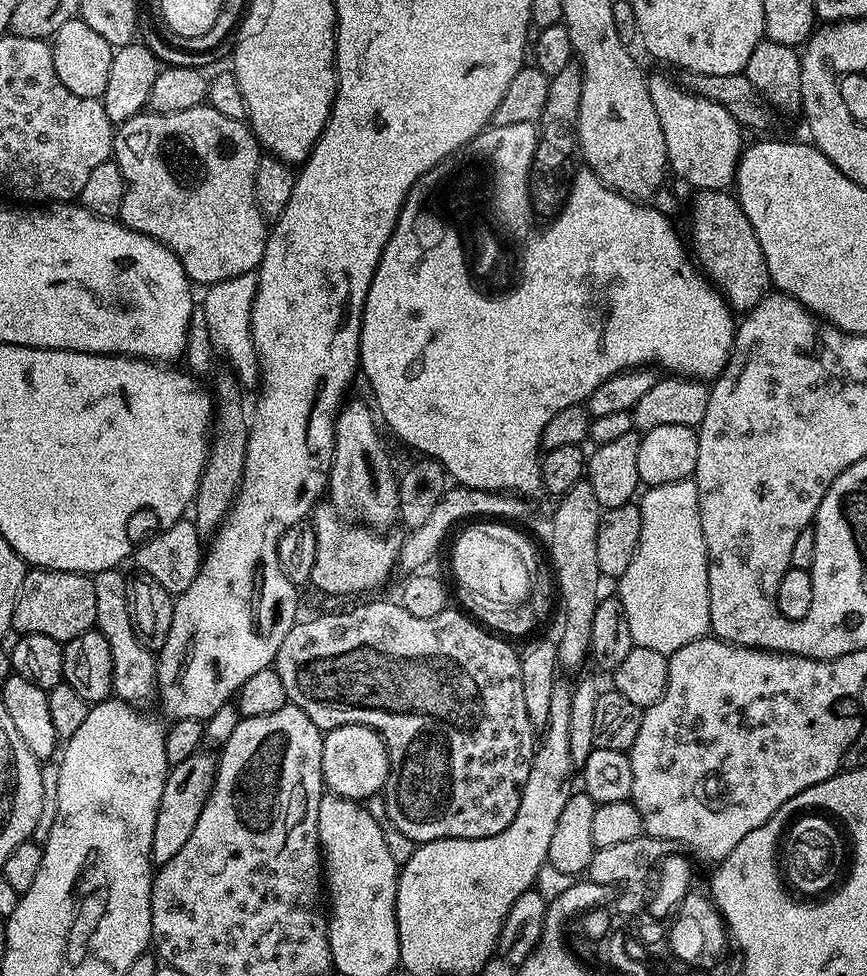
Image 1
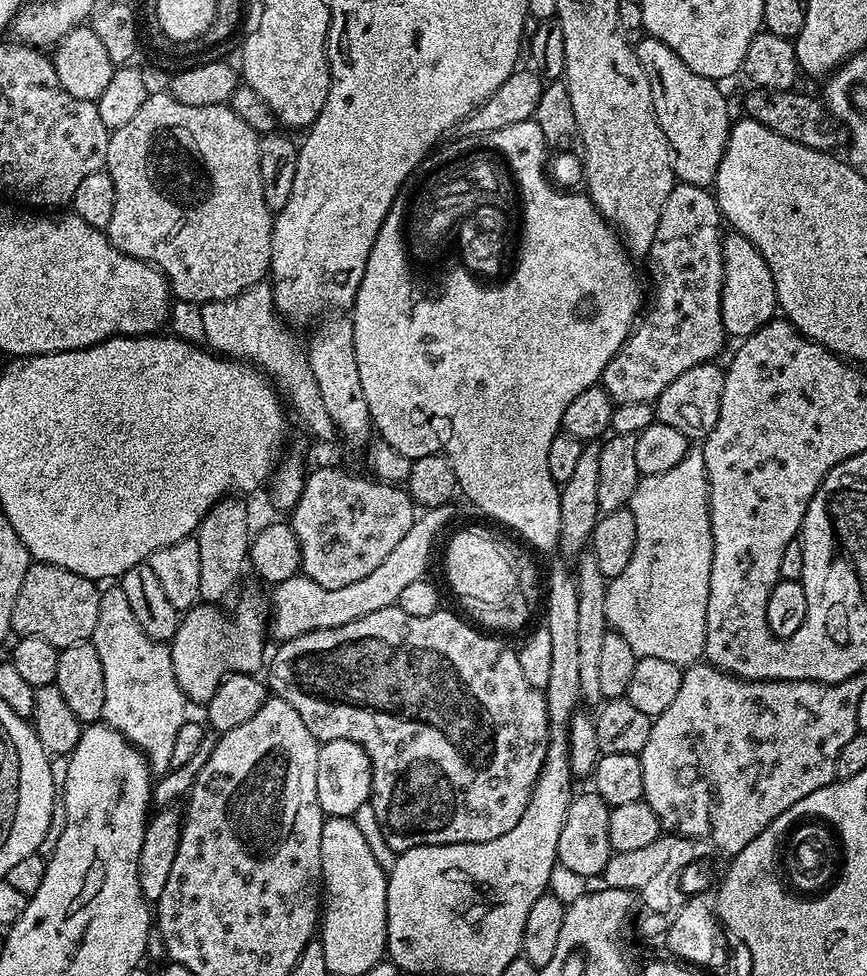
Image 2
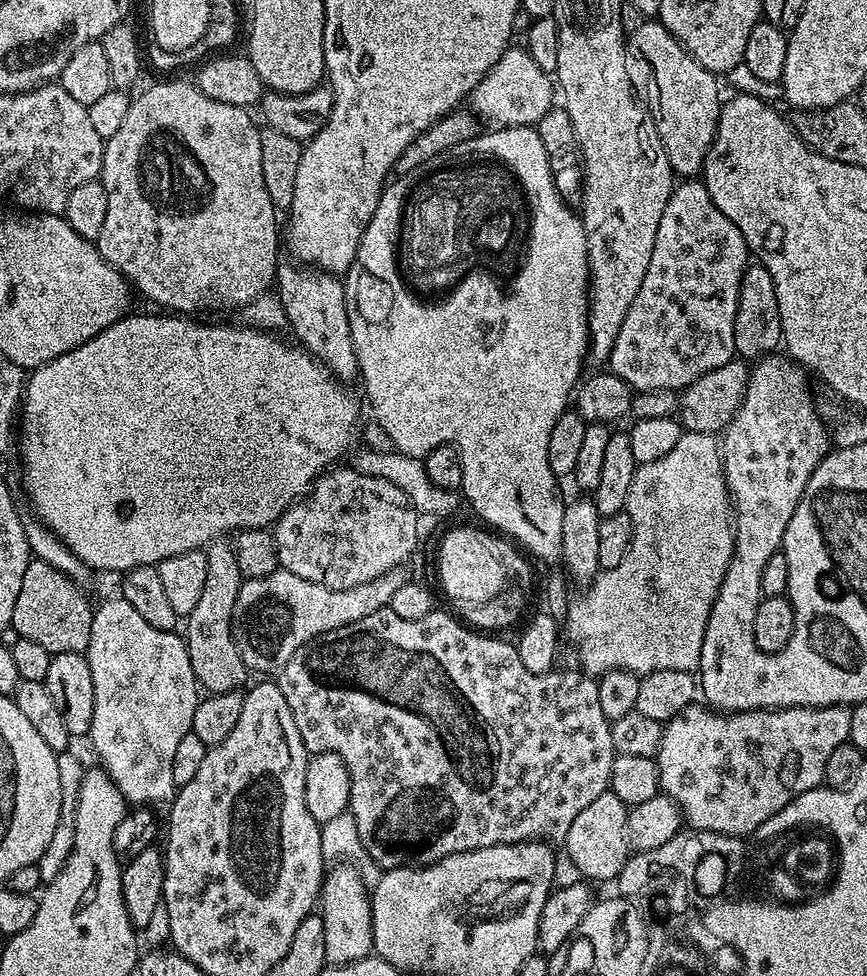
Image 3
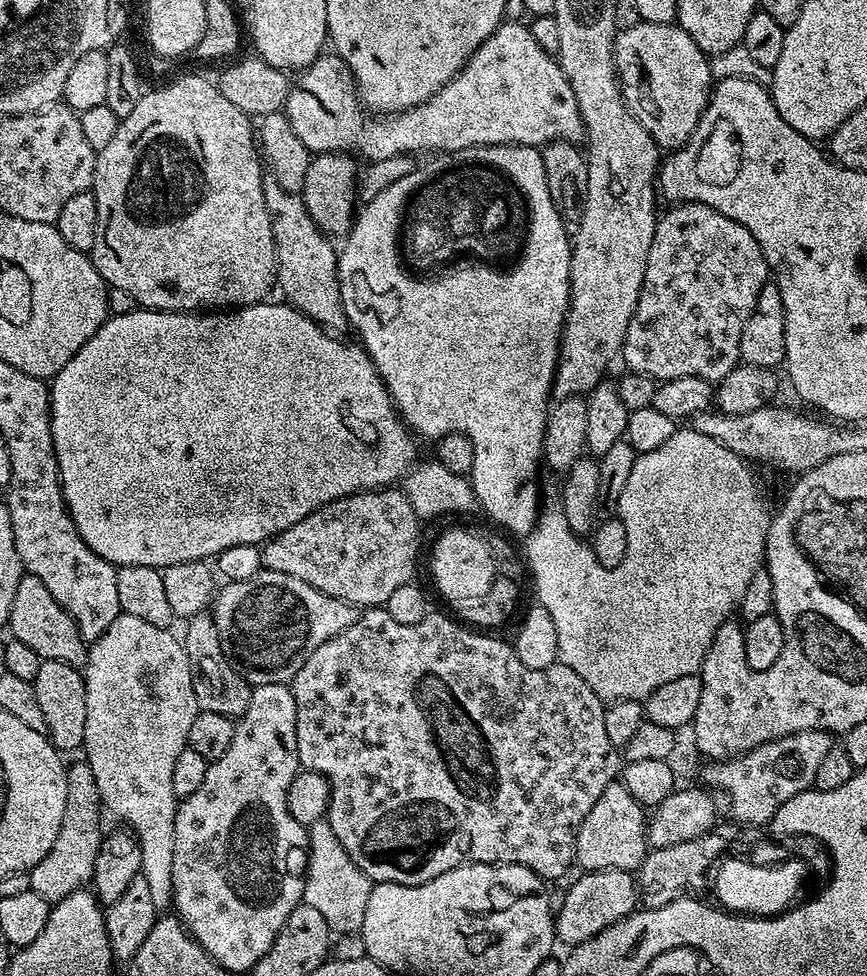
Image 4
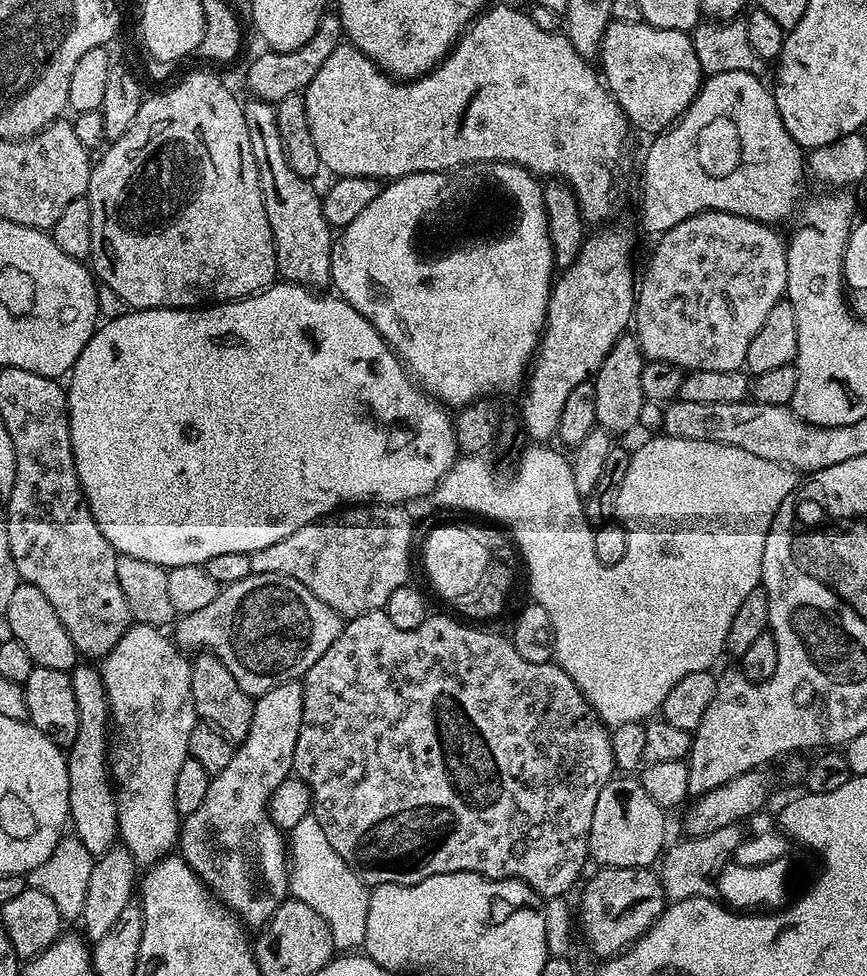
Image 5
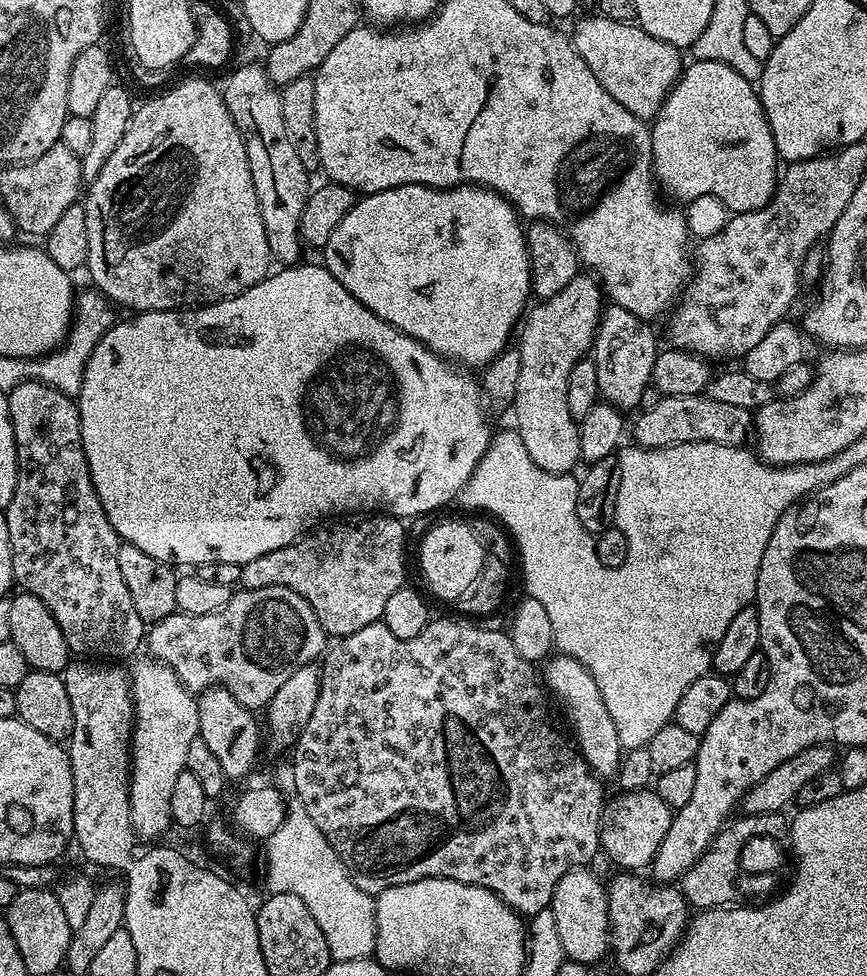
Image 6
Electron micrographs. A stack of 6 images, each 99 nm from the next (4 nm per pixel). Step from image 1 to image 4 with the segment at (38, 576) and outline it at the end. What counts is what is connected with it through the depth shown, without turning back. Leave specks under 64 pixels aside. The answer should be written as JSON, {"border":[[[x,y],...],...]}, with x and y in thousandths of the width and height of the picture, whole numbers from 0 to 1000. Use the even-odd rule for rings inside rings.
{"border":[[[28,589],[16,608],[16,621],[12,621],[9,637],[21,658],[30,658],[47,676],[66,676],[96,682],[101,679],[103,661],[95,654],[88,634],[74,624],[44,592]]]}

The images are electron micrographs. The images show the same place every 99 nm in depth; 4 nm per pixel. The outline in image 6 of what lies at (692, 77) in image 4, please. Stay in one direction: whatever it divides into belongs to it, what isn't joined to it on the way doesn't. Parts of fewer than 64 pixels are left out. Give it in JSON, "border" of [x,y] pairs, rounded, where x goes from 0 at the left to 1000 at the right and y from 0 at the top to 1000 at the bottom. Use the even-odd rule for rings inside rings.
{"border":[[[684,14],[666,23],[664,34],[659,34],[657,40],[676,68],[681,68],[681,76],[699,88],[699,96],[713,100],[713,105],[737,123],[747,125],[760,117],[767,100],[784,80],[785,50],[745,35],[745,31],[732,23],[708,23]]]}

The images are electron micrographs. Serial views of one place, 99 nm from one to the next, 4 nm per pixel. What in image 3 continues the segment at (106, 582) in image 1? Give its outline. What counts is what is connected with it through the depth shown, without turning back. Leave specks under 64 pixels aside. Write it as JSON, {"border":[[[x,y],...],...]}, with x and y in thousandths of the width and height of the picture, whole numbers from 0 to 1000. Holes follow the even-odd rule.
{"border":[[[142,613],[133,614],[112,618],[104,637],[104,658],[99,671],[104,678],[104,691],[108,691],[108,740],[104,744],[101,754],[104,759],[106,758],[106,766],[111,769],[112,777],[115,778],[112,779],[114,786],[125,792],[126,797],[136,805],[136,809],[149,825],[193,825],[205,810],[201,801],[201,772],[210,760],[210,756],[215,756],[215,752],[221,748],[224,727],[232,719],[233,709],[226,700],[224,686],[219,682],[219,670],[213,653],[203,648],[182,645],[182,641],[173,641],[173,637],[168,637],[168,633],[164,633],[164,629],[159,629],[159,625],[150,621],[150,617],[145,617]]]}

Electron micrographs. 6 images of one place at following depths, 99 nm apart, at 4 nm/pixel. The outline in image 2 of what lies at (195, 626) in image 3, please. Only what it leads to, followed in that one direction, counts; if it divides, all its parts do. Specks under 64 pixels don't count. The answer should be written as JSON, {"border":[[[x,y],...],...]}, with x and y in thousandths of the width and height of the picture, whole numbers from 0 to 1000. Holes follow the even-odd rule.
{"border":[[[264,506],[253,512],[227,539],[224,551],[228,555],[231,582],[228,600],[231,615],[250,621],[257,620],[258,614],[271,605],[281,590],[281,582],[287,581],[286,559],[288,544],[286,545],[286,520],[279,513],[272,512],[271,507]]]}

